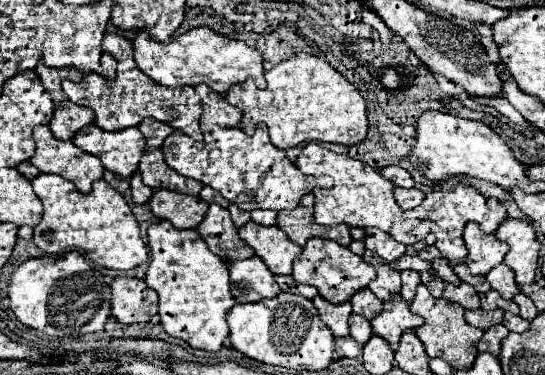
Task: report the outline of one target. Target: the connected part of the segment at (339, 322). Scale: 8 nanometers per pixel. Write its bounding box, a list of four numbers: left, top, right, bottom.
[313,295,351,337]

